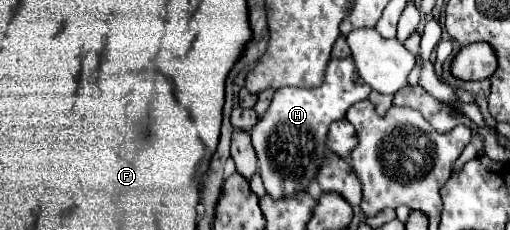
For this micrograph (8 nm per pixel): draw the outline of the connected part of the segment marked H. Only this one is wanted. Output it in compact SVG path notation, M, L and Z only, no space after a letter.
M346 57L328 63L326 79L318 89L284 87L274 93L268 111L250 131L258 155L260 177L270 197L292 197L310 187L326 157L326 133L330 123L344 119L348 107L356 101L368 99L370 91L370 85L358 77L352 57Z

